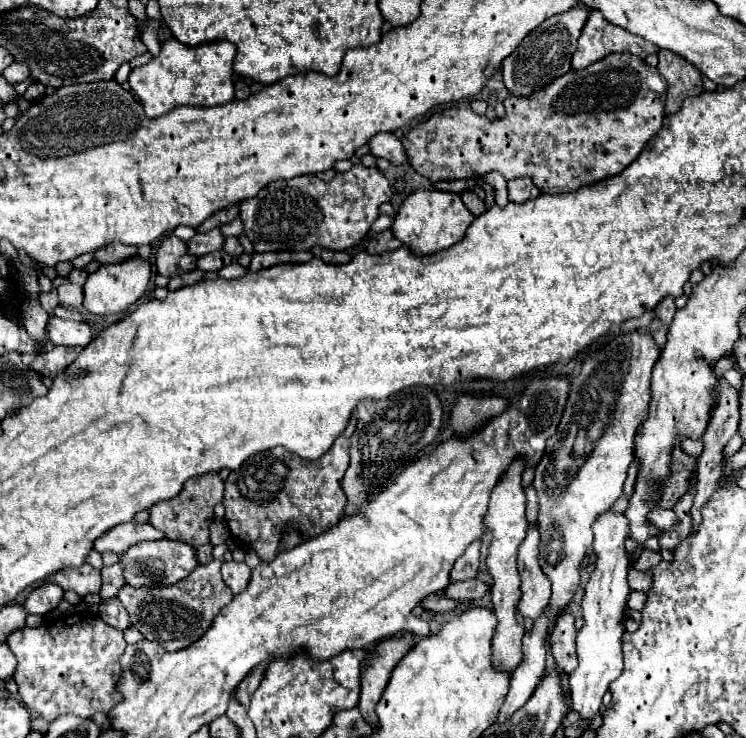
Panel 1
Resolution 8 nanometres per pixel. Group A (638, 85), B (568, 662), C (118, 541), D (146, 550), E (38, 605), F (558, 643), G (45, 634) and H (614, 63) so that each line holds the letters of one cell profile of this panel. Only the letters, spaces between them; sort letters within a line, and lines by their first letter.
A H
B F
C
D
E
G

